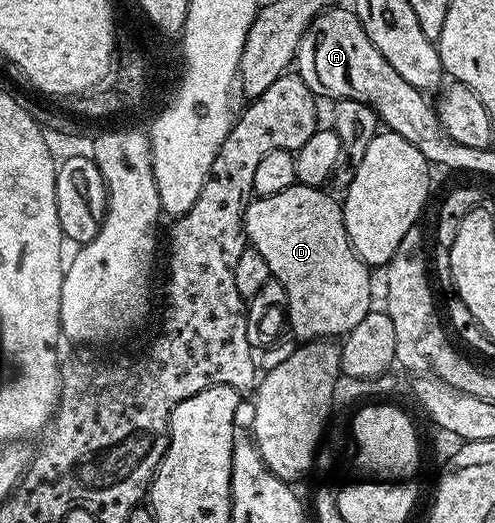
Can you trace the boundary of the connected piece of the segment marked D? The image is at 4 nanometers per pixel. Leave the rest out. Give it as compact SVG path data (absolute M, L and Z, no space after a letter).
M294 185L283 189L283 193L254 198L245 208L245 237L248 246L259 251L270 266L272 278L287 289L289 302L288 326L298 335L298 340L336 340L343 337L374 306L373 283L369 280L370 268L353 252L345 228L345 213L340 202L328 195L328 190L319 187Z

